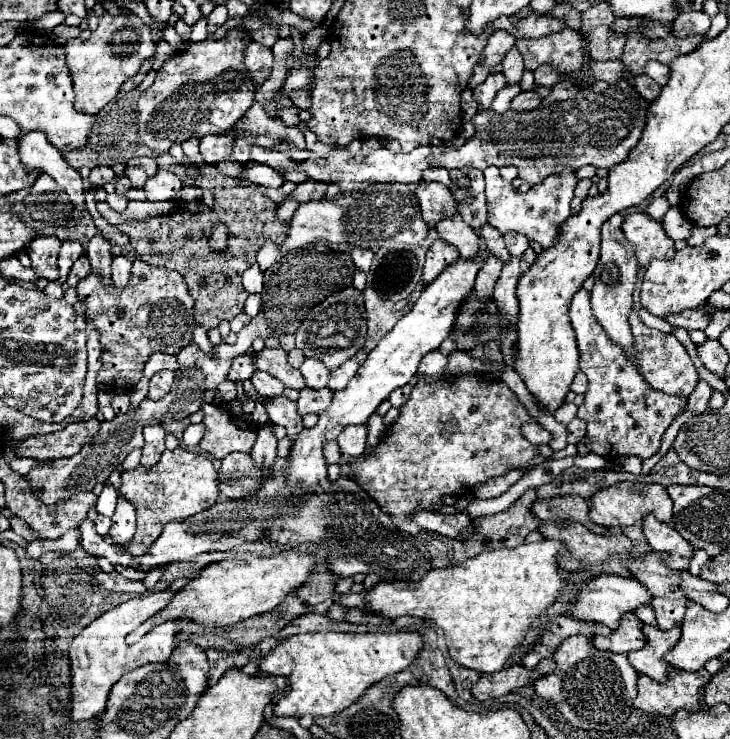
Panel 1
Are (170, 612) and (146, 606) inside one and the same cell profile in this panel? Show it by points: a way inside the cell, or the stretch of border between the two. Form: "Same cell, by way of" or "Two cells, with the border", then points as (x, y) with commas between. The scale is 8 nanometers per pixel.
Two cells, with the border (174, 591), (173, 597), (167, 602), (167, 605), (161, 608), (153, 617), (144, 621), (139, 627), (136, 627), (127, 636), (126, 640)

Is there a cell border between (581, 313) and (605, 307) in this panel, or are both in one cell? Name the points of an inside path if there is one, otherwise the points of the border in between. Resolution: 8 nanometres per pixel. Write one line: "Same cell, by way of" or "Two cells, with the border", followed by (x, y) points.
Two cells, with the border (591, 293), (591, 308), (594, 312), (594, 317), (604, 328), (608, 337), (614, 343), (620, 345), (624, 353), (629, 357), (629, 360), (635, 364)

